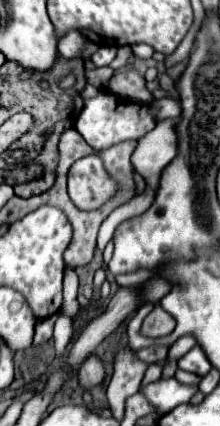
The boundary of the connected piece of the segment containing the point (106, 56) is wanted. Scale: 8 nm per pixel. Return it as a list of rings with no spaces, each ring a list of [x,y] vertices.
[[[102,46],[102,48],[98,48],[98,52],[94,52],[90,56],[90,60],[94,62],[94,66],[108,66],[114,60],[114,56],[116,56],[116,48]]]

